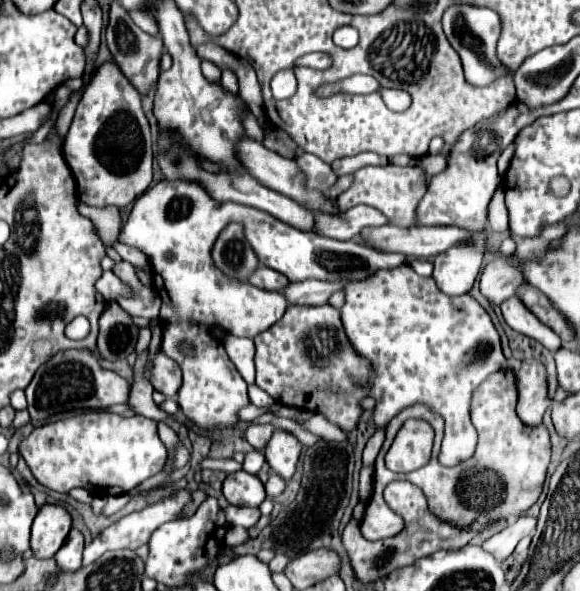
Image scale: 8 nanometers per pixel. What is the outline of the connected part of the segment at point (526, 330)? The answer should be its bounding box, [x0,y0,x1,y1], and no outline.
[500,297,562,353]

